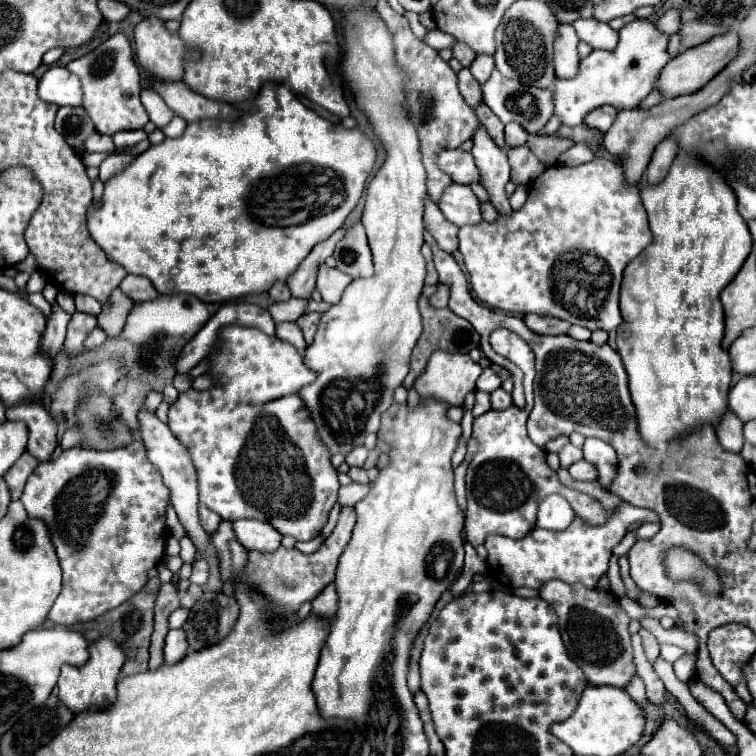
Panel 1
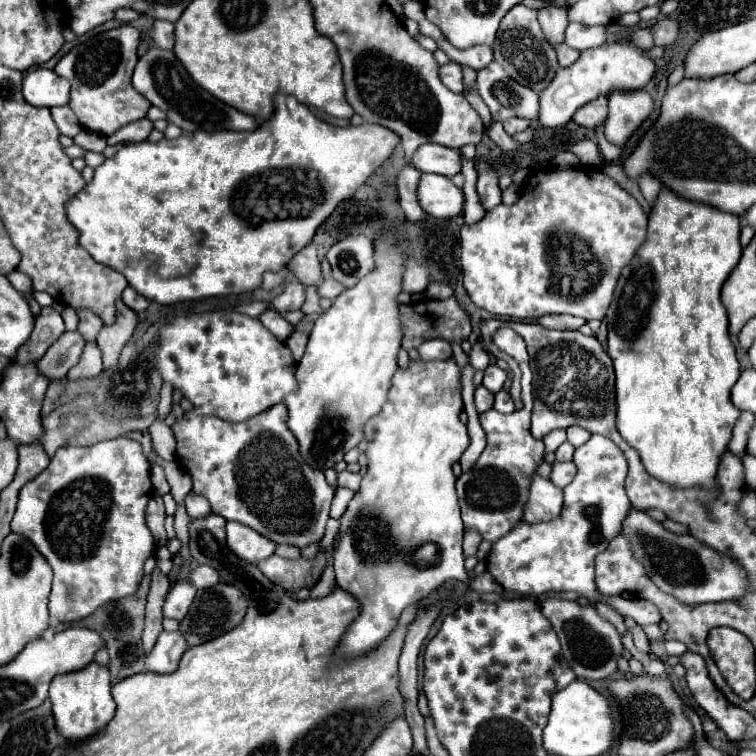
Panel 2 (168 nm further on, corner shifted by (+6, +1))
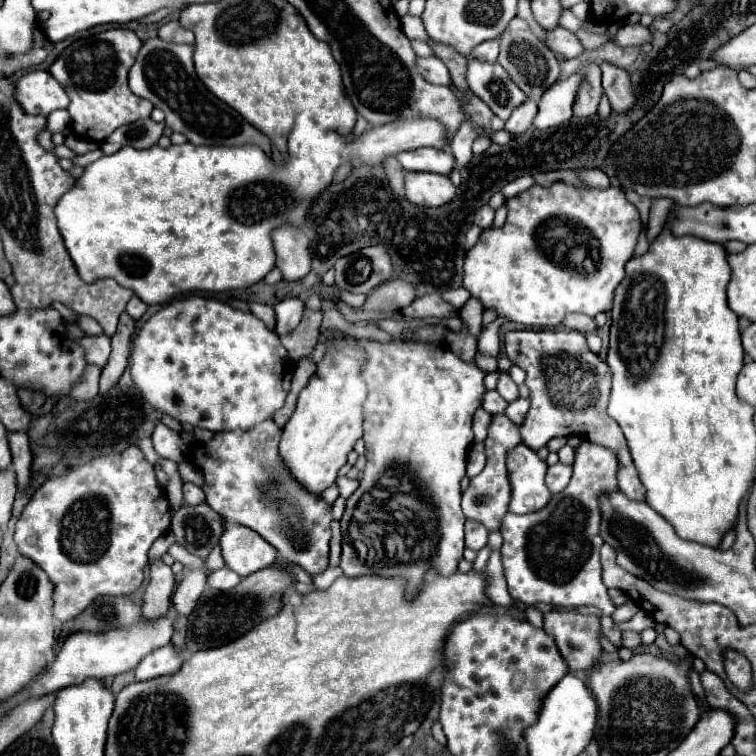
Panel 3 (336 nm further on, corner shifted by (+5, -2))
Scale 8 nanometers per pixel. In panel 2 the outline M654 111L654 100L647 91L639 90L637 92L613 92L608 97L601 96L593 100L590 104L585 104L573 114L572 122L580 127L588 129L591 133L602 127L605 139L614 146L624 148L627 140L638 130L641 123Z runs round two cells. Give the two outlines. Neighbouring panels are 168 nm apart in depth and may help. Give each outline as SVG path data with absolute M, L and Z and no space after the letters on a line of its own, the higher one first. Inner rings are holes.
M647 91L613 92L608 96L608 115L602 125L605 139L624 148L627 140L654 111L654 100Z
M601 96L590 104L585 104L573 114L572 122L588 129L591 133L604 125L608 115L608 97Z

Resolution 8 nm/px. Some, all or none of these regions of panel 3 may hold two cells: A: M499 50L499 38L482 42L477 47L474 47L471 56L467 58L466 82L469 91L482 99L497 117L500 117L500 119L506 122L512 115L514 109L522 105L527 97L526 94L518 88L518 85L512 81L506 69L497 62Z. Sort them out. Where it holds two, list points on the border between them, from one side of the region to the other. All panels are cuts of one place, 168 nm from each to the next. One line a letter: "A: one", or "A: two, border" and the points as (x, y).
A: two, border (471, 57), (484, 60), (496, 62)

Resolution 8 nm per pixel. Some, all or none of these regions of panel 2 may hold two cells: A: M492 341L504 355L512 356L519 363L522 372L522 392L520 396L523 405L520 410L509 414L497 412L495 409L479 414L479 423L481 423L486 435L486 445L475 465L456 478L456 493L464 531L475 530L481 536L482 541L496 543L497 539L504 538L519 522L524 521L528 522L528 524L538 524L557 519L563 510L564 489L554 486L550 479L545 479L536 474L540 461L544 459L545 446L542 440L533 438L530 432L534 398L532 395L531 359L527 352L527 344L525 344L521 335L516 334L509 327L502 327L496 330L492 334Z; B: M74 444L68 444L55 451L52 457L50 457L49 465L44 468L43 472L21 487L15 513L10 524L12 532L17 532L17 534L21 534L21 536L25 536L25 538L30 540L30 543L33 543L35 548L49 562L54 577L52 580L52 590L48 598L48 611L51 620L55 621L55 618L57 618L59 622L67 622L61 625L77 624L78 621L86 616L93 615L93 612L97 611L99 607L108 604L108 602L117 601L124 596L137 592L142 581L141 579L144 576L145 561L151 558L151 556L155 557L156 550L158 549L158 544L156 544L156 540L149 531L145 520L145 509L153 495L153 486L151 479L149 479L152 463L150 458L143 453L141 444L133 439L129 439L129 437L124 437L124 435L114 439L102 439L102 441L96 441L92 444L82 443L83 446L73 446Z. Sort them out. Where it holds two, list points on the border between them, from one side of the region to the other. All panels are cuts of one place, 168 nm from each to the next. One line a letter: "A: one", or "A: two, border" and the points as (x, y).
A: two, border (535, 473), (529, 482), (529, 493), (524, 504), (523, 520)
B: one

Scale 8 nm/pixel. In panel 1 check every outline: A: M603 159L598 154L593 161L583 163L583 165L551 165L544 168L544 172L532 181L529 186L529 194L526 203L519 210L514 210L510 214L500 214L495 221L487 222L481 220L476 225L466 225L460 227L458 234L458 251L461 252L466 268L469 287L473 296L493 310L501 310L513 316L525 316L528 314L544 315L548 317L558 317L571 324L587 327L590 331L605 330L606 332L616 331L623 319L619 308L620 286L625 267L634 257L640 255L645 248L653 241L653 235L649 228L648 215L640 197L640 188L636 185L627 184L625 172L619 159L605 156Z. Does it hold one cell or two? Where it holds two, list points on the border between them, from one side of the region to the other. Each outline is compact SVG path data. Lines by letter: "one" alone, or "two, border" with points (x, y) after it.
A: one

